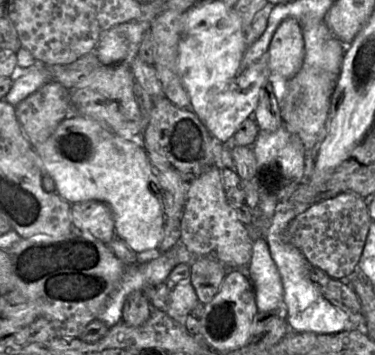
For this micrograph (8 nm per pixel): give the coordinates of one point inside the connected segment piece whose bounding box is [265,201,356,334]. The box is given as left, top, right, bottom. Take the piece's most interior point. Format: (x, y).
(307, 310)

